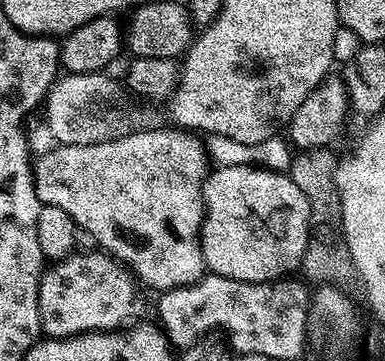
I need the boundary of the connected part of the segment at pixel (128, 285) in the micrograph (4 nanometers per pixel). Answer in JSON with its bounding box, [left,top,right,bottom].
[34,249,139,335]

